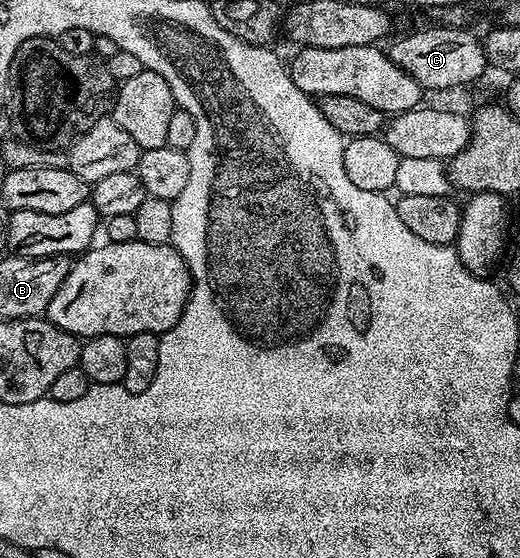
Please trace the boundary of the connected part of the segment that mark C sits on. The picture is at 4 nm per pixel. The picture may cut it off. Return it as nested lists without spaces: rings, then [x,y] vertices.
[[[438,26],[439,28],[423,28],[420,32],[411,32],[408,36],[403,36],[400,40],[392,39],[391,48],[386,49],[388,58],[397,62],[405,74],[409,74],[425,90],[431,88],[435,92],[443,92],[446,88],[459,88],[462,84],[471,84],[474,80],[479,80],[483,76],[483,71],[488,71],[489,65],[485,58],[483,41],[477,35],[466,32],[468,29],[463,26]]]

